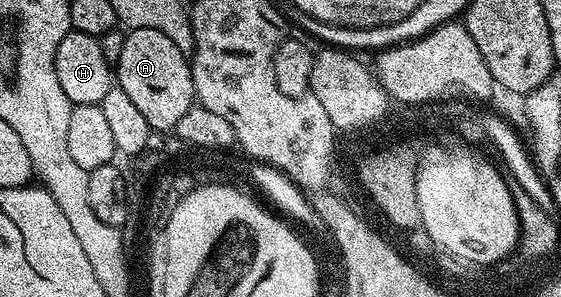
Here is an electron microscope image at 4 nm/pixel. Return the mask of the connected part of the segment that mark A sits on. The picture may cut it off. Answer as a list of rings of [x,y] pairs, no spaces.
[[[151,27],[129,29],[125,33],[123,52],[115,62],[115,85],[135,102],[135,108],[155,131],[176,130],[179,119],[183,119],[195,104],[190,58],[179,51],[163,31],[155,31]]]

